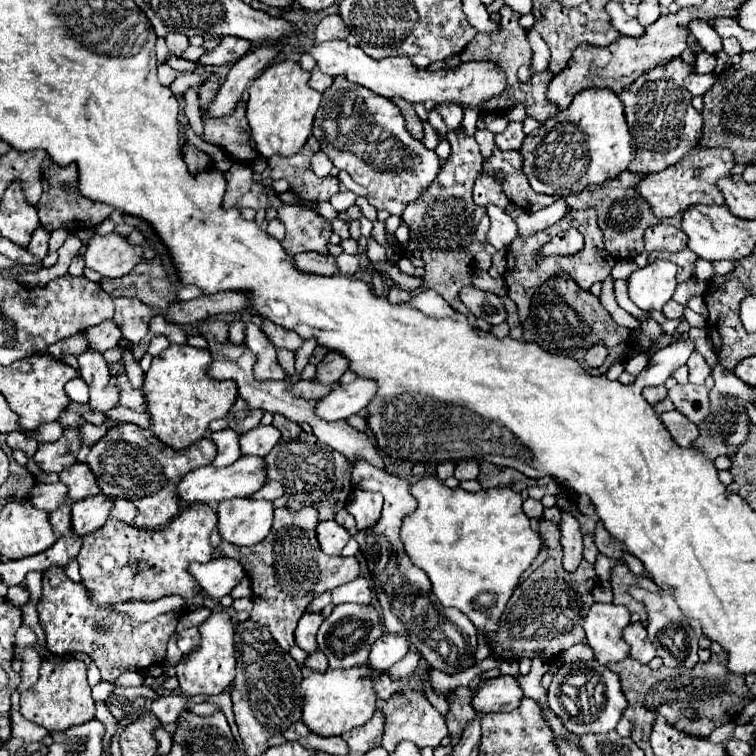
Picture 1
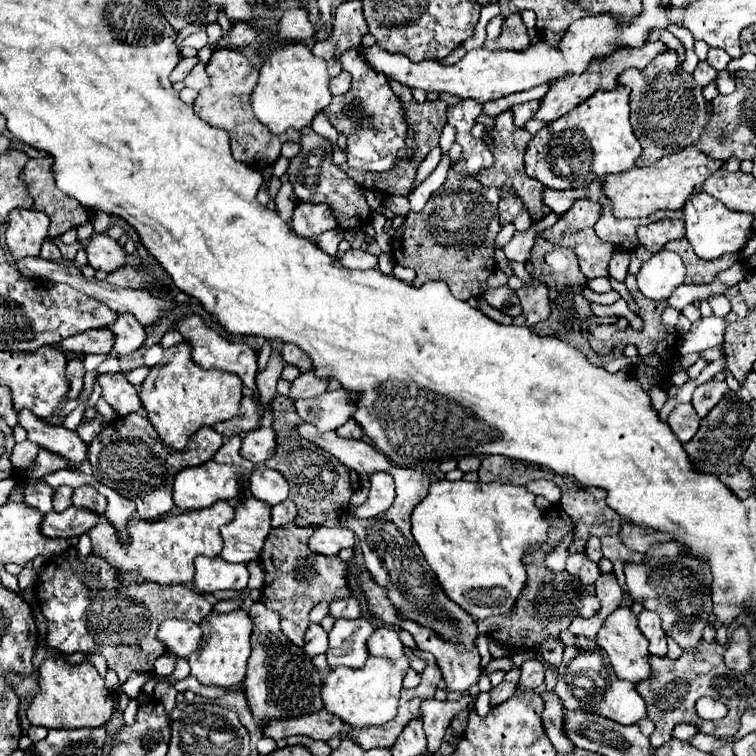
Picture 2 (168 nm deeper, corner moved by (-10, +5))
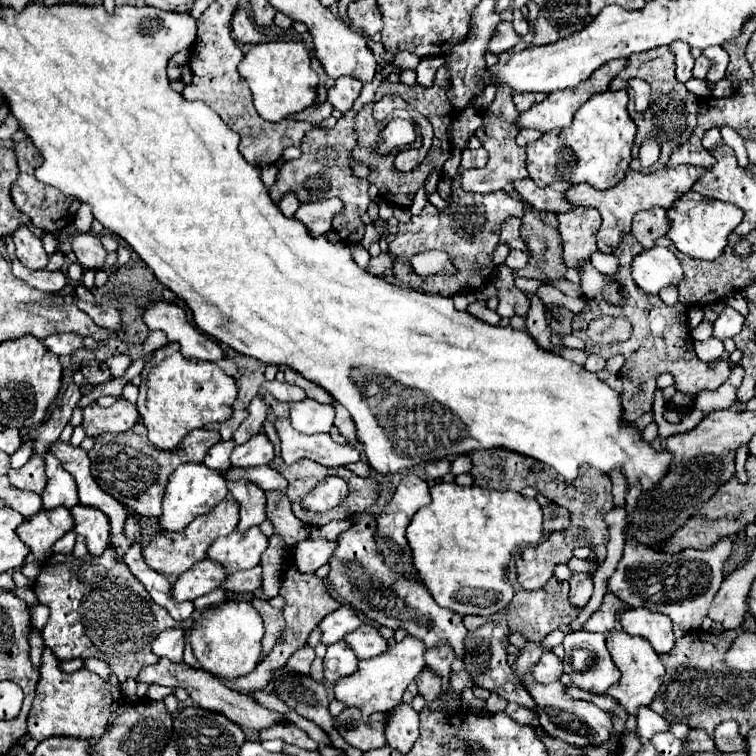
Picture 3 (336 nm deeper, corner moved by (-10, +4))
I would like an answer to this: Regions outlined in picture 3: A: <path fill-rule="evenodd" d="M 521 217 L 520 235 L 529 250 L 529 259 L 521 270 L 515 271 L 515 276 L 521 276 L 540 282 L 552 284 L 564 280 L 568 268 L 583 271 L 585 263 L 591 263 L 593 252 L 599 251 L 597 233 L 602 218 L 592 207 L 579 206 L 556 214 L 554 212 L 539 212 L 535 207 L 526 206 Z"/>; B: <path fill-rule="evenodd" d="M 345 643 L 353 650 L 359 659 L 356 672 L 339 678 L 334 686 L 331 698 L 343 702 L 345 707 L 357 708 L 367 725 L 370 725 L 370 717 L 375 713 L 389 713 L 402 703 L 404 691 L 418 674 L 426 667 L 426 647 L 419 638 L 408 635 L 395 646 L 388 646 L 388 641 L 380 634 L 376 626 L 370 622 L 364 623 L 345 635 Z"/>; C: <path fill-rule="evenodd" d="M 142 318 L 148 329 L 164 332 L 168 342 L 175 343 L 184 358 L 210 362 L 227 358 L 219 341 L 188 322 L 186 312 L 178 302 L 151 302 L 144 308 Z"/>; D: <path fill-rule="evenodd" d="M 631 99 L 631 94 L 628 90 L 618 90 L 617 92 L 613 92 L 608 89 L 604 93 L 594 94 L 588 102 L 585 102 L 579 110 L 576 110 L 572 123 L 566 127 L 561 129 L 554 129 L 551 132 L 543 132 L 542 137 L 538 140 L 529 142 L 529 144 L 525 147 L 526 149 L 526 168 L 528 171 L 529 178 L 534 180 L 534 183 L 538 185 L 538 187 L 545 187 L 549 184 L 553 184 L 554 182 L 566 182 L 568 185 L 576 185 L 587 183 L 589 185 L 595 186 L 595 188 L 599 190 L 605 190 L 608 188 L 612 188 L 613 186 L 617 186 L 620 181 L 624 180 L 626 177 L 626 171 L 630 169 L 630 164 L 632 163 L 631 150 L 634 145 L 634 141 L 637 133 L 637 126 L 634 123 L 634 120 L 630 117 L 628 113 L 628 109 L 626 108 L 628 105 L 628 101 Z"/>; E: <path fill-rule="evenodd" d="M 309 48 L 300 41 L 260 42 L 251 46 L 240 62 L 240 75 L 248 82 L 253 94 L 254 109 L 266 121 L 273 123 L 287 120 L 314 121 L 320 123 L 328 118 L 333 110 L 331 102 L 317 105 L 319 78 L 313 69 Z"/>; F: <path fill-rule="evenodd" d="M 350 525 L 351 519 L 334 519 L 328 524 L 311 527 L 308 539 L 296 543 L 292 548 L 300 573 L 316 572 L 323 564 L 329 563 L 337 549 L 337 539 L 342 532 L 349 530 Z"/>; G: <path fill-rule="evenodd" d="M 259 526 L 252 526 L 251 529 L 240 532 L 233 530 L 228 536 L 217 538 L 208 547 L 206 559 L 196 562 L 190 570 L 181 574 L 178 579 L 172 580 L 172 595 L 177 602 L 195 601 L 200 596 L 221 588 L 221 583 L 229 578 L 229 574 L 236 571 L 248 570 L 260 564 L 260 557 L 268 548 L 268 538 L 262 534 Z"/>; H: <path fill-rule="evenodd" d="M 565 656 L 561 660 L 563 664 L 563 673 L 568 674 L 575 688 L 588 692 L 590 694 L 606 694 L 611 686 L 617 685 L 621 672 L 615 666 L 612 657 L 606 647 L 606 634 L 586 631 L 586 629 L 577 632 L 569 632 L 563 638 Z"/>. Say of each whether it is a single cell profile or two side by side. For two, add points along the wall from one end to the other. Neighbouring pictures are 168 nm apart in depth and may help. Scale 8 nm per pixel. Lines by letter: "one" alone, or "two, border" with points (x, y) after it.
A: two, border (557, 215), (557, 232), (562, 242), (562, 258), (569, 267)
B: two, border (389, 646), (378, 655), (359, 659)
C: one
D: one
E: two, border (316, 105), (296, 112), (289, 117)
F: two, border (309, 537), (325, 537), (328, 540), (336, 541)
G: two, border (207, 557), (218, 562), (228, 574)
H: one

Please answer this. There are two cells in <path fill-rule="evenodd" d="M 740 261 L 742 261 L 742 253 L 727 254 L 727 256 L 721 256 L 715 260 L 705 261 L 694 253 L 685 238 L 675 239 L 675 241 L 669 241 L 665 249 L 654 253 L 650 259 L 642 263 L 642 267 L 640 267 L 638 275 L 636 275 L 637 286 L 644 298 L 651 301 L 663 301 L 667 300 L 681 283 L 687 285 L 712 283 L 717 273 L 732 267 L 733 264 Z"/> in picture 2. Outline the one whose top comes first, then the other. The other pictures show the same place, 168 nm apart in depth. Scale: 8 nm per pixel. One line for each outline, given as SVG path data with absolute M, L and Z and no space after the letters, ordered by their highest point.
M685 238L669 241L665 248L675 251L682 258L685 265L684 283L687 285L712 283L717 273L742 261L742 253L727 254L710 261L700 259Z
M661 249L642 263L636 275L642 296L651 301L663 301L685 280L685 265L678 253Z

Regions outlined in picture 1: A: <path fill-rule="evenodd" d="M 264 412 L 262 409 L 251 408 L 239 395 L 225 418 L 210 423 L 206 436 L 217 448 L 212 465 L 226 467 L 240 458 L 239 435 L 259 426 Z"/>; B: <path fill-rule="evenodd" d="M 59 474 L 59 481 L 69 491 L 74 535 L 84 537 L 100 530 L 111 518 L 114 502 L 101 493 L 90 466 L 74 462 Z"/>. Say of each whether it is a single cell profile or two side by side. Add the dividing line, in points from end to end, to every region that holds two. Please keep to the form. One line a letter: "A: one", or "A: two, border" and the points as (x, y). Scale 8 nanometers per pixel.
A: two, border (209, 431), (230, 427), (238, 435)
B: two, border (100, 493), (86, 496), (71, 503)

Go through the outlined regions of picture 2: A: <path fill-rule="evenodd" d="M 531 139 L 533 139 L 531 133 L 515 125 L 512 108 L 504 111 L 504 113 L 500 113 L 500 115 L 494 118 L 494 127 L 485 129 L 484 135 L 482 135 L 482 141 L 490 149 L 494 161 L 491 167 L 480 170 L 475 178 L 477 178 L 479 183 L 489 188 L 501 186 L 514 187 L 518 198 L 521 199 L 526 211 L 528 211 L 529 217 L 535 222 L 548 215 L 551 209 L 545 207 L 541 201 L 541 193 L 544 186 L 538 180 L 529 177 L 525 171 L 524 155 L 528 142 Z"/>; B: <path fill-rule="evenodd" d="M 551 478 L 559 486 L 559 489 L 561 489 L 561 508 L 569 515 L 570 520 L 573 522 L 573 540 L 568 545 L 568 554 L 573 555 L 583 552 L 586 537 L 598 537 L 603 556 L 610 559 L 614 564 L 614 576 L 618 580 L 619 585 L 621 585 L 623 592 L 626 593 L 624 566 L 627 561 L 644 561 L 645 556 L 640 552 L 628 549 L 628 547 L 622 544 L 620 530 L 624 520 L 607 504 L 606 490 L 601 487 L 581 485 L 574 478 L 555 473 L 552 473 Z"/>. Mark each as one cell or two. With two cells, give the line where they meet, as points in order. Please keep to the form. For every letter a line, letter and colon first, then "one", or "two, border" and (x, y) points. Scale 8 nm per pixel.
A: one
B: one

